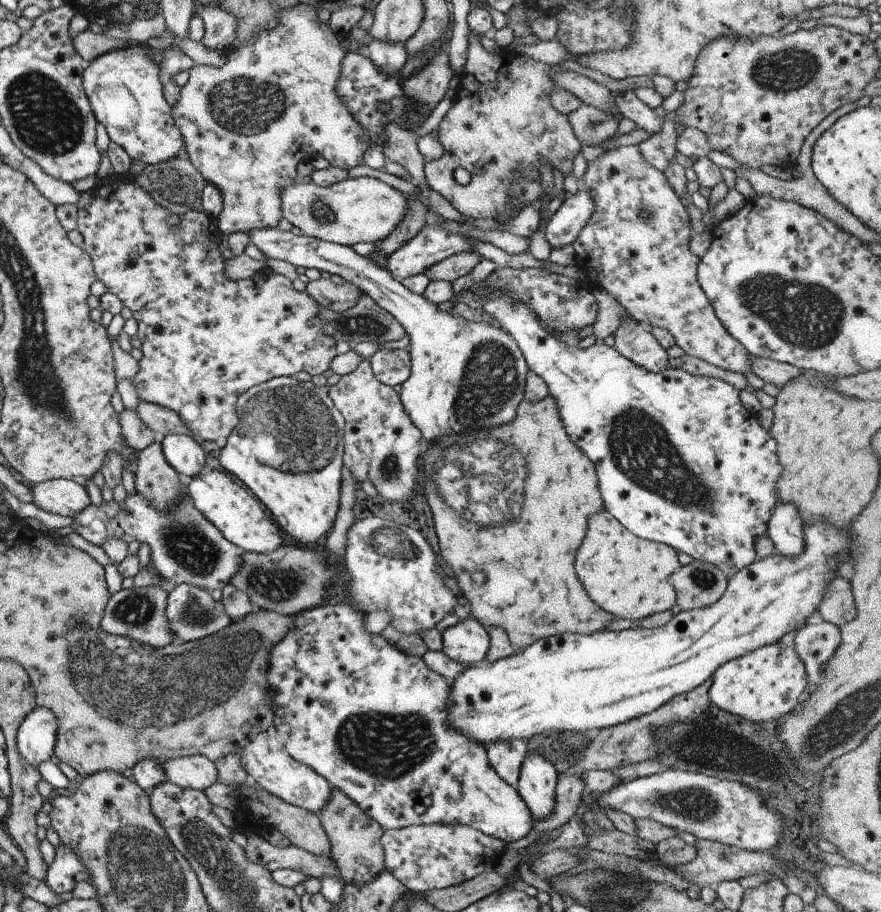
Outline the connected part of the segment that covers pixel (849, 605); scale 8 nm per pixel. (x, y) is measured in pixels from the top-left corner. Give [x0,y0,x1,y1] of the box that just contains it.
[818,577,858,627]

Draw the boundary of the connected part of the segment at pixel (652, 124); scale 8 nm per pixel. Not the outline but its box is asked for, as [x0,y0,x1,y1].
[615,91,663,134]

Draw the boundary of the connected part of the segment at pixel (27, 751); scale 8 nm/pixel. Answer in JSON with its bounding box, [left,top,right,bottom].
[17,706,58,766]

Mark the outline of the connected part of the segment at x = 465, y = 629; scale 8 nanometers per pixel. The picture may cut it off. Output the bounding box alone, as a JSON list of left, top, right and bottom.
[442,617,490,666]

